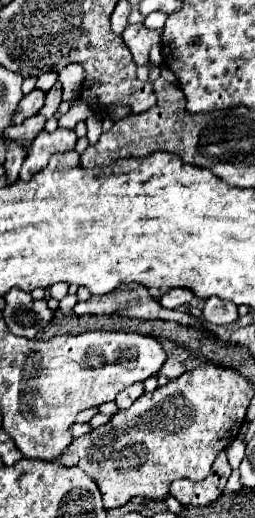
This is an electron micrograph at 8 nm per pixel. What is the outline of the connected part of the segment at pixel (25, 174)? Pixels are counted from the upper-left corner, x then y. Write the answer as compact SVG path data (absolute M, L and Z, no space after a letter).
M58 128L56 132L40 132L34 142L32 142L32 148L22 164L22 170L20 170L20 180L30 180L36 172L40 172L46 164L48 164L48 158L52 154L60 154L60 152L68 152L68 150L74 150L74 144L76 144L76 134L74 130L64 130L64 128Z

